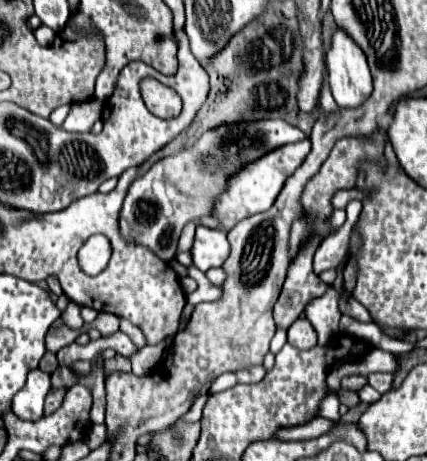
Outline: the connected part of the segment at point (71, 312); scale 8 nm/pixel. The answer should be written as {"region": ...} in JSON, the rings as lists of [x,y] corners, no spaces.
{"region":[[[68,303],[66,311],[62,313],[62,319],[64,319],[66,325],[68,325],[70,329],[74,329],[74,331],[82,329],[82,325],[84,325],[84,321],[82,321],[82,317],[80,317],[80,305],[76,305],[76,303]]]}

